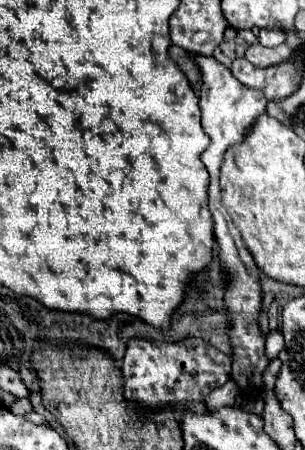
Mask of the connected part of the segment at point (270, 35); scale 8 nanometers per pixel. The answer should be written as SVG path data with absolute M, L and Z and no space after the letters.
M262 29L260 35L258 35L258 39L260 39L260 43L264 47L276 47L276 45L284 43L286 35L284 35L282 29Z

